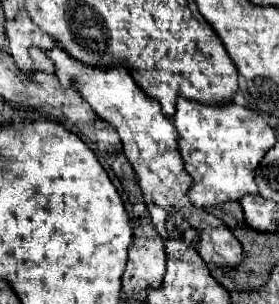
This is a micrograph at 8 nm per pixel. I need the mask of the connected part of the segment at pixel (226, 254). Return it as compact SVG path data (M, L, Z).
M203 241L197 243L197 249L201 249L203 261L207 261L211 265L221 265L221 267L235 267L237 263L241 263L243 253L241 253L239 241L231 243L231 249L215 249L211 245L215 245L215 243L203 243Z

